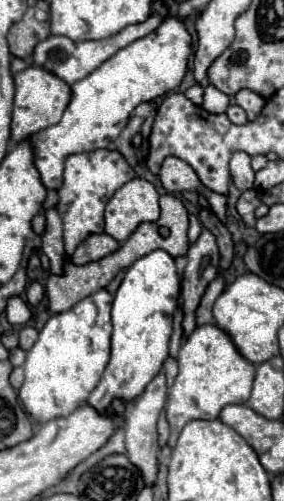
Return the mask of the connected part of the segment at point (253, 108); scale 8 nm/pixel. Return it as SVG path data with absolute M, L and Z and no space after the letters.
M241 89L241 91L235 95L235 103L245 109L247 121L253 121L253 119L259 115L259 111L263 109L265 99L263 99L261 95L249 91L249 89Z

